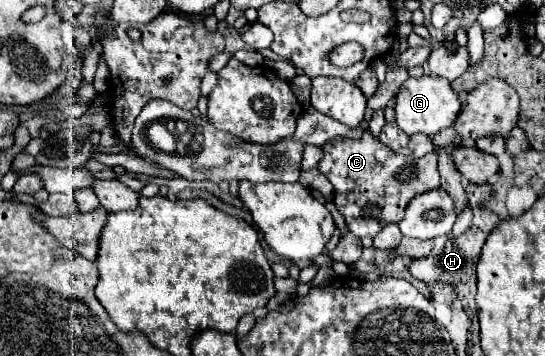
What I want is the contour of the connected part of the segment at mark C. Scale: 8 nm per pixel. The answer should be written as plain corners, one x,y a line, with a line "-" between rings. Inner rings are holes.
365,130
359,140
337,136
337,140
329,140
329,144
323,144
321,152
323,158
319,160
317,168
333,184
333,202
343,214
347,230
357,238
375,236
385,224
399,222
403,218
405,204
413,196
439,186
439,182
435,180
439,174
431,170
431,166
435,166
435,154
425,160
415,156
401,156
381,144
369,130

